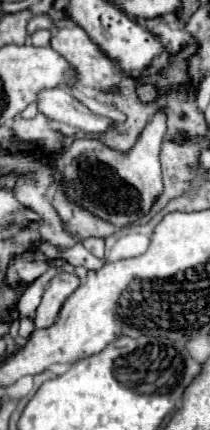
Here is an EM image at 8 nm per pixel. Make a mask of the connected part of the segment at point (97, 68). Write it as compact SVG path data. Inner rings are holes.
M67 24L53 32L51 48L69 62L75 80L83 86L113 90L123 80L123 76L117 74L117 64L111 62L77 24Z

